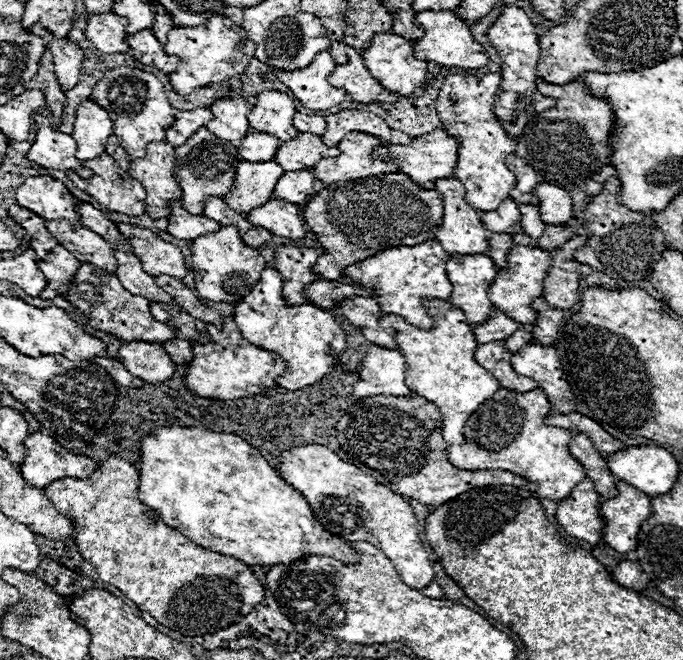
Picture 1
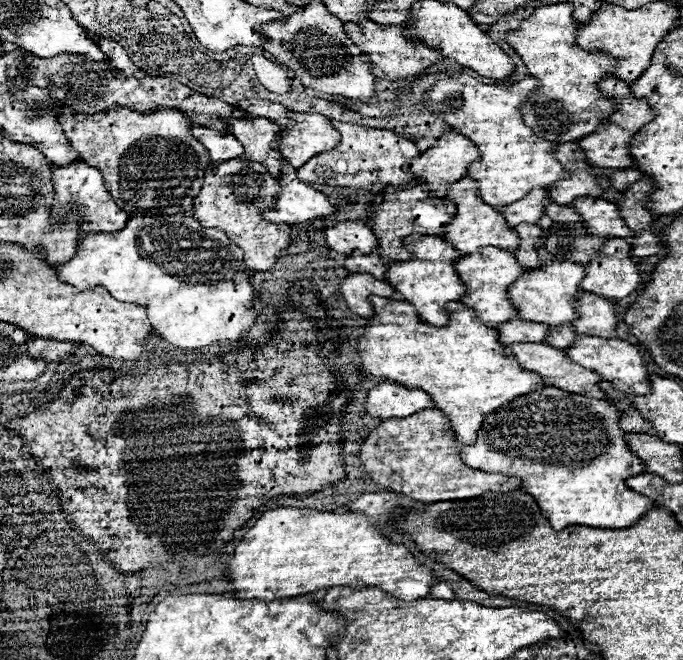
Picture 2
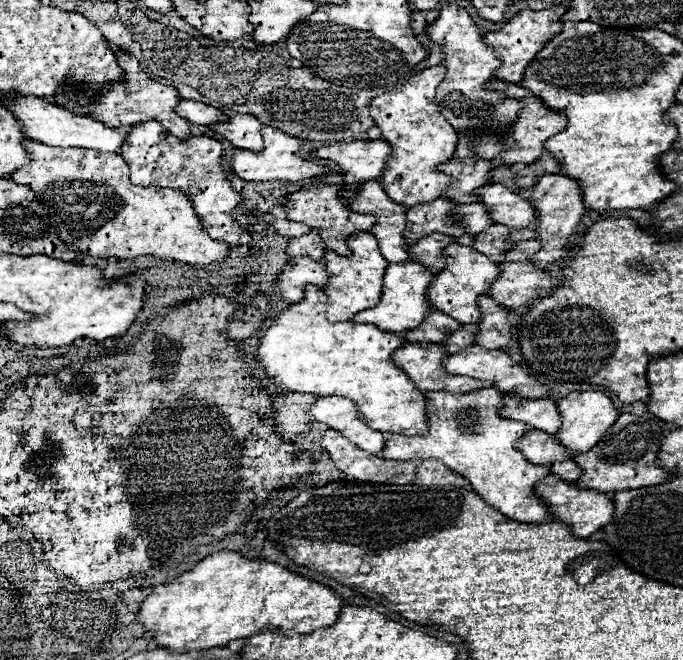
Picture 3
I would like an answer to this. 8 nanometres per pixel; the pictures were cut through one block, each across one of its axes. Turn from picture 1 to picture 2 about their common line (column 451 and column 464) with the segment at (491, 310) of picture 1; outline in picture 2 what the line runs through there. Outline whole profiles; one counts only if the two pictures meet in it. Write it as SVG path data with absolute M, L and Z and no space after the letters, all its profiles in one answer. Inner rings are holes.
M484 246L478 252L460 258L460 264L456 264L456 270L460 272L460 276L464 276L464 284L468 284L468 288L472 288L472 292L468 292L468 296L464 296L462 302L468 308L474 308L478 318L484 324L494 326L494 324L502 324L502 322L518 318L516 306L508 300L508 288L518 278L522 278L528 272L528 268L520 266L520 262L516 260L516 256L512 252Z

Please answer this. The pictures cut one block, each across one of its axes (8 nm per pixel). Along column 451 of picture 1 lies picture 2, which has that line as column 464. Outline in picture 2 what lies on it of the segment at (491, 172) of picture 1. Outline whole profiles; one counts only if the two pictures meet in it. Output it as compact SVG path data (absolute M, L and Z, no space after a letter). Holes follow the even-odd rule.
M458 74L438 80L424 96L430 104L428 110L438 110L456 132L462 132L478 146L482 160L472 164L468 176L478 182L482 200L494 208L524 198L532 188L548 188L572 176L554 158L556 144L542 140L522 122L520 106L530 100L536 88L536 78L524 78L516 84L482 84L468 74Z

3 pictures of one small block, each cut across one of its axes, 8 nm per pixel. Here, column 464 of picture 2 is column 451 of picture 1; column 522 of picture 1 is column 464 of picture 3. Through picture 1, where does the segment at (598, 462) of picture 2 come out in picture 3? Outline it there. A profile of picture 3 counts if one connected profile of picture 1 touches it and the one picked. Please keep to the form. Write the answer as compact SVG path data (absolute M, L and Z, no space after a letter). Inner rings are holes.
M482 388L480 392L466 392L466 394L452 394L452 392L424 392L424 396L426 396L426 412L428 412L428 436L388 436L388 444L384 444L384 452L382 452L382 458L384 460L402 460L402 462L406 462L406 460L430 460L430 458L438 458L438 460L442 460L452 472L458 472L460 476L464 476L470 484L472 484L472 490L478 494L478 496L482 496L484 500L486 500L486 504L490 504L492 508L496 508L496 510L500 510L504 516L508 516L510 520L516 520L516 522L524 522L524 524L538 524L538 522L546 522L548 520L548 516L550 516L550 510L548 510L548 506L540 500L540 498L536 498L534 496L534 482L538 482L540 478L544 478L544 476L548 476L550 472L548 472L548 468L544 468L544 466L536 466L536 464L530 464L516 448L514 448L514 444L516 444L516 440L522 436L522 434L526 434L526 432L530 432L530 428L528 428L528 424L522 424L522 422L518 422L518 420L502 420L500 416L498 416L498 408L504 404L504 400L502 400L502 394L498 394L494 388Z

